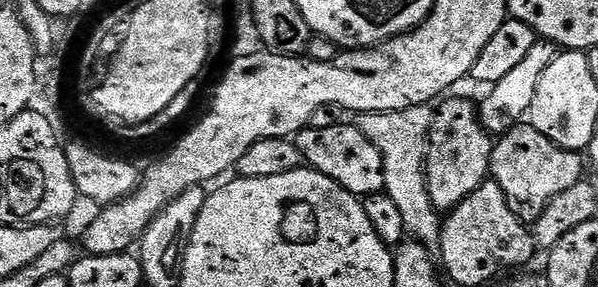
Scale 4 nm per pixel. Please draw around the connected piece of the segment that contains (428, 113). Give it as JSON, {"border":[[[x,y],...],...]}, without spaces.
{"border":[[[429,105],[393,110],[379,114],[359,114],[356,125],[384,156],[384,174],[386,176],[385,194],[392,196],[396,209],[404,219],[404,228],[411,239],[420,241],[428,248],[439,245],[442,236],[443,219],[440,211],[432,204],[428,196],[426,182],[426,147],[430,141],[430,129],[434,123],[435,111]]]}

